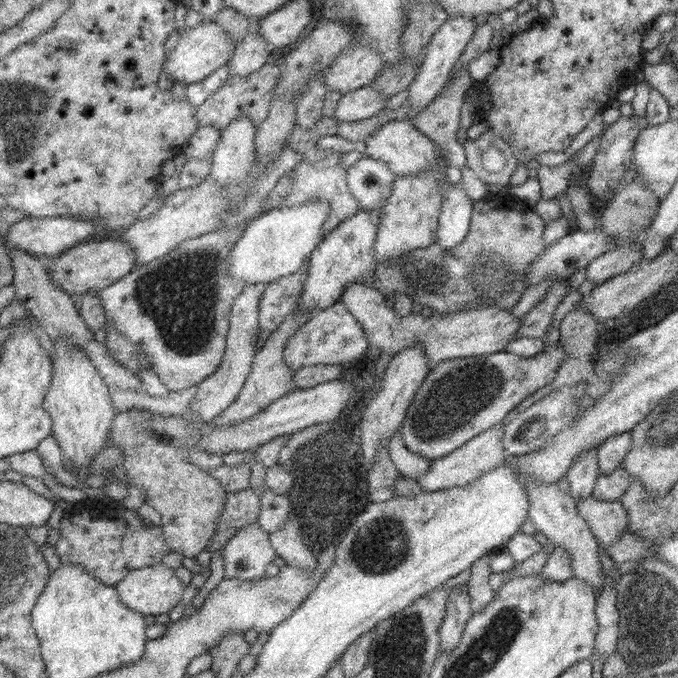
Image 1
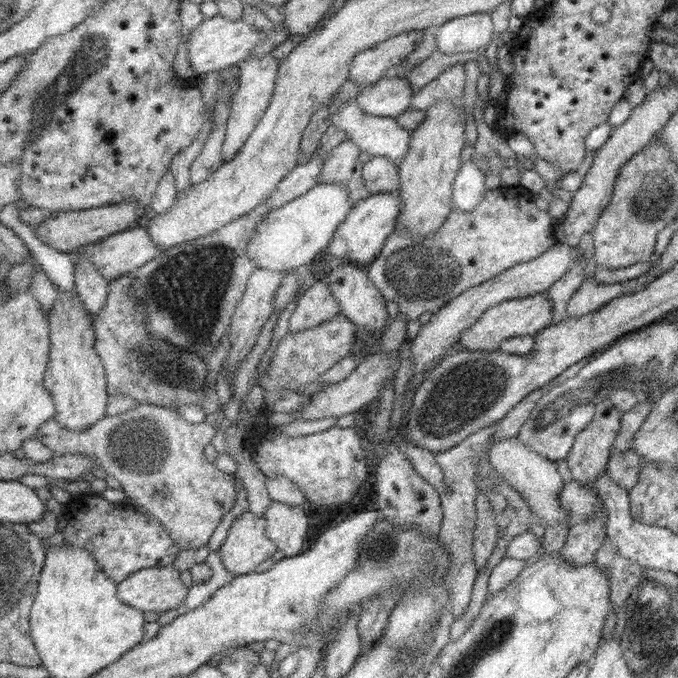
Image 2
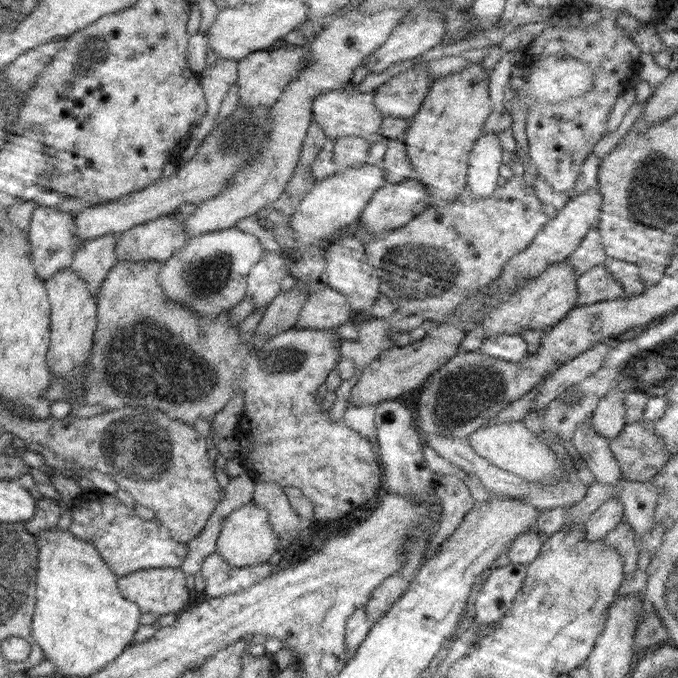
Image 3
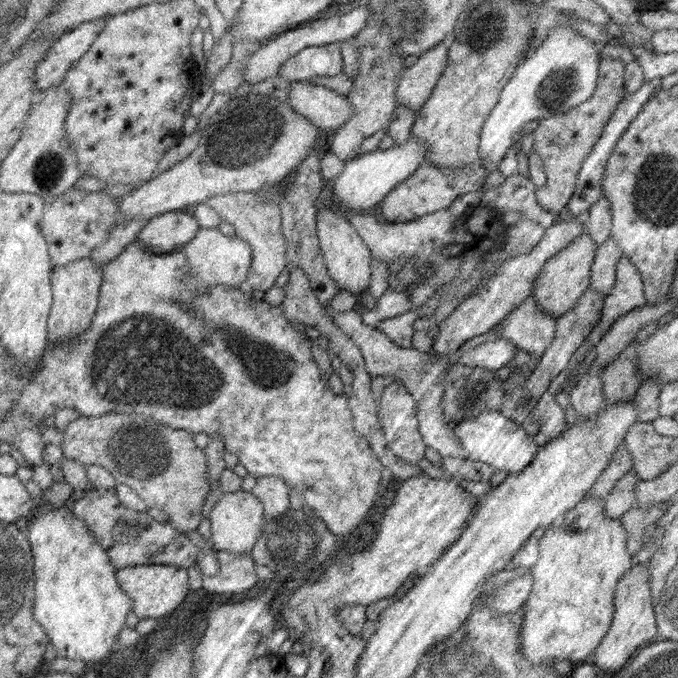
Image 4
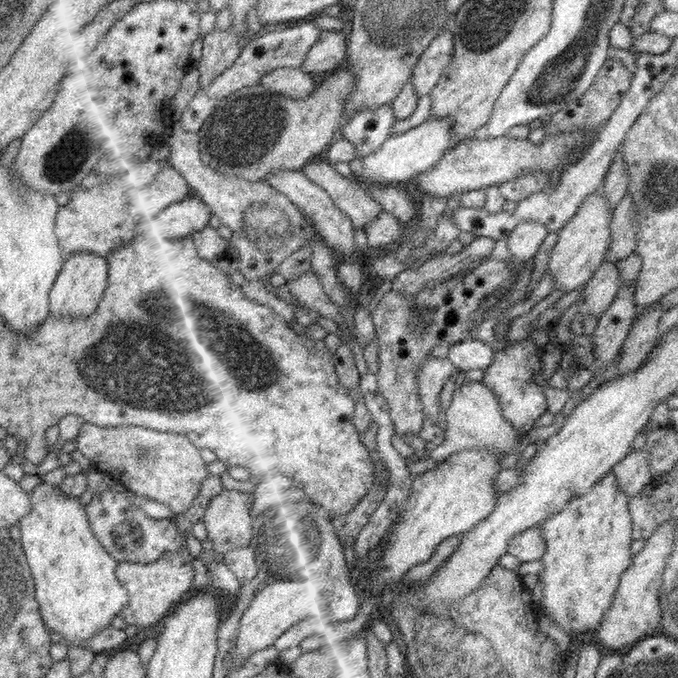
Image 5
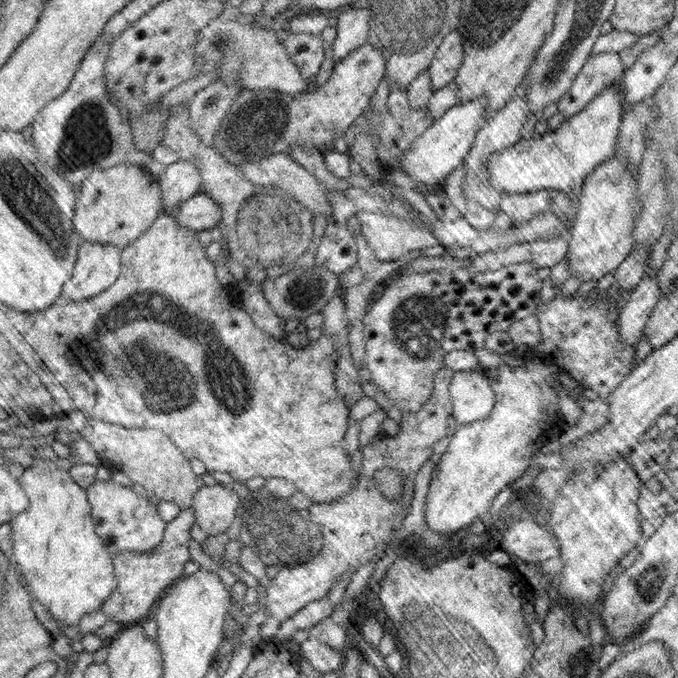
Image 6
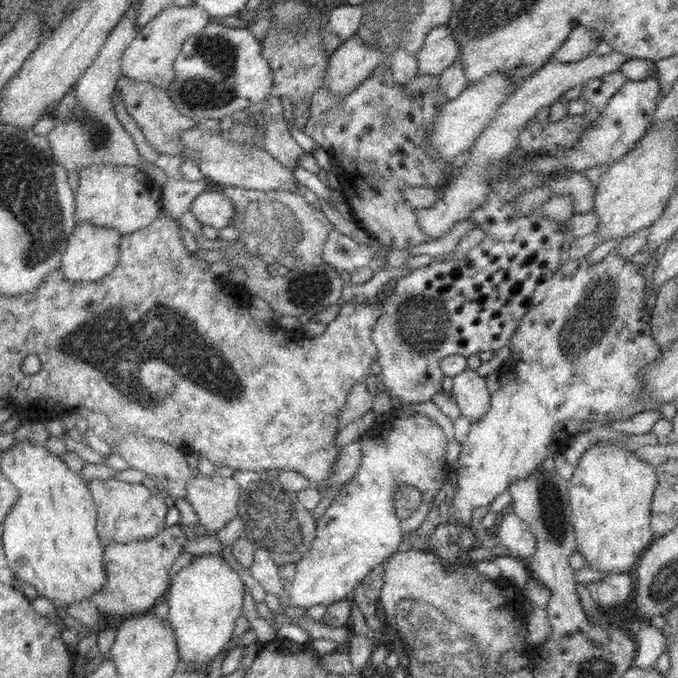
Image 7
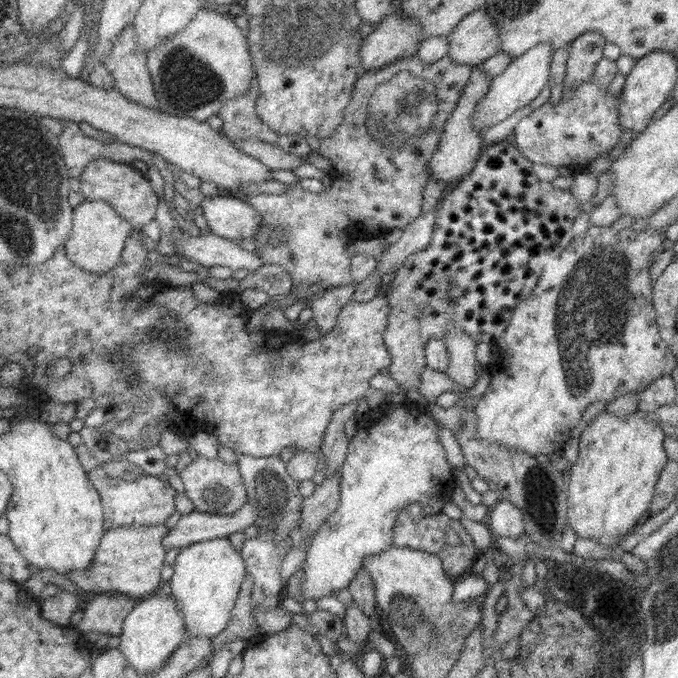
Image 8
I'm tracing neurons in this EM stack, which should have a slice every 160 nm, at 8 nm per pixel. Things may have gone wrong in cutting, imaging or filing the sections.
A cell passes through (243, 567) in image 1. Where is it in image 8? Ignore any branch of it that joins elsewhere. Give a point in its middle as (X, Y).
(213, 486)

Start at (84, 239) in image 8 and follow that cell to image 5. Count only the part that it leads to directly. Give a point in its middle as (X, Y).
(82, 282)

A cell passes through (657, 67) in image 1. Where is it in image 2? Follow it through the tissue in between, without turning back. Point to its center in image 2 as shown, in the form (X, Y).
(677, 62)

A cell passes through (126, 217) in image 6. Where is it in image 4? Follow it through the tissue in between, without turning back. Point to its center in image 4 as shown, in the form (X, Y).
(73, 224)

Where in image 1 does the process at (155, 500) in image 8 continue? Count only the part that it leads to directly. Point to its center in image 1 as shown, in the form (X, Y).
(108, 541)

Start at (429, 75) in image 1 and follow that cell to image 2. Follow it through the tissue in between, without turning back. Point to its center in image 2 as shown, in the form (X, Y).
(460, 35)

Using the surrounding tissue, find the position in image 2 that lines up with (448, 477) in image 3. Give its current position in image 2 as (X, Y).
(448, 477)

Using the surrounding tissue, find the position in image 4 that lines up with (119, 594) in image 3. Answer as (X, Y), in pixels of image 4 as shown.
(119, 594)

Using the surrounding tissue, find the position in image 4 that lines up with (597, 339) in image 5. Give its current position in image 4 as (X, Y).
(599, 343)

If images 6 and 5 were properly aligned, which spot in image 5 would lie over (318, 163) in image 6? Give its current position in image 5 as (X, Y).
(313, 162)

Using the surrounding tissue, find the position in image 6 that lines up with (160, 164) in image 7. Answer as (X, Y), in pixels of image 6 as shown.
(162, 160)

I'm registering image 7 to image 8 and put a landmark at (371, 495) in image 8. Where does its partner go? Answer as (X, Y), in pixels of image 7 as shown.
(373, 497)

